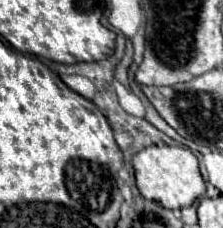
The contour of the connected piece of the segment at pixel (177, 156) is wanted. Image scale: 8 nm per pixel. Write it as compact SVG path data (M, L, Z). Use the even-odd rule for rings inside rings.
M151 145L141 149L133 157L133 169L137 179L137 189L145 199L153 199L161 203L165 209L183 209L189 207L195 199L205 195L205 181L199 173L197 157L185 147L157 147Z

